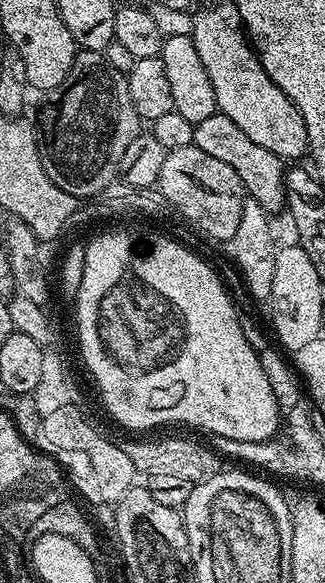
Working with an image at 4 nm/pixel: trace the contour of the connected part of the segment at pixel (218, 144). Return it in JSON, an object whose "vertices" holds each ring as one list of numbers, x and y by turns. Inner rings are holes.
{"vertices":[[213,113,208,115,208,119,200,119,200,123,194,125,194,144,200,147,208,155,220,159,220,163,228,163,236,175,240,175,240,183,246,188,249,200,260,203,268,215,283,212,286,203,286,170,284,161,268,151,265,147,260,147,228,115,223,113]]}

